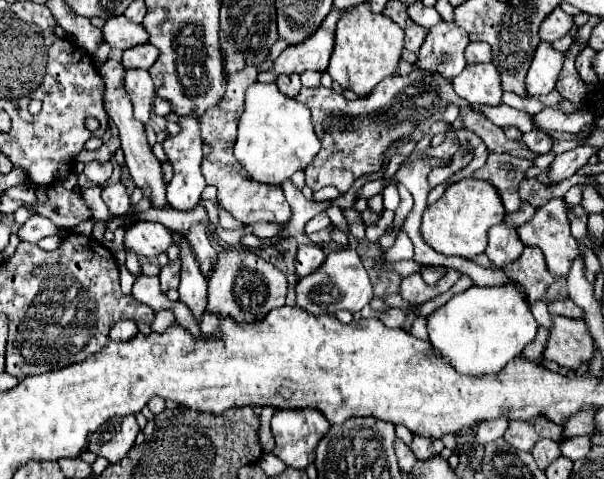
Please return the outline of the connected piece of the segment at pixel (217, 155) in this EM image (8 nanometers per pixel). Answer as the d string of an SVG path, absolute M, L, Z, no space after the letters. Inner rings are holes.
M254 65L244 67L244 69L236 71L234 75L230 75L222 103L218 103L218 107L210 107L210 111L206 111L206 115L200 117L202 139L204 139L204 143L208 143L212 147L212 153L202 159L202 175L208 185L214 185L218 189L220 205L240 223L244 223L244 225L258 223L258 221L286 223L290 219L292 211L290 211L290 205L286 203L284 189L252 181L250 175L246 173L246 169L232 155L238 121L244 111L244 93L256 81L256 75L258 75L258 69Z

